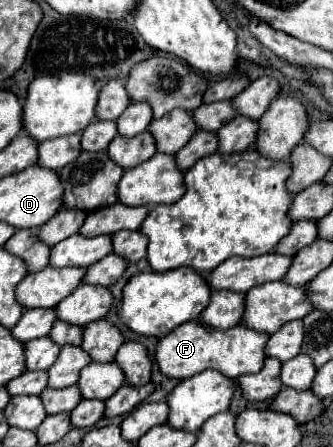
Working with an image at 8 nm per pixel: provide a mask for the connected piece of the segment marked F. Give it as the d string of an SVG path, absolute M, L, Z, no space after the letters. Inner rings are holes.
M199 320L181 324L181 328L175 328L169 332L169 336L161 338L155 348L155 362L159 364L161 374L169 378L191 378L193 374L199 374L207 368L217 370L225 376L231 376L233 380L241 374L257 374L263 368L263 348L267 342L267 334L249 330L245 326L233 326L227 330L211 330Z

